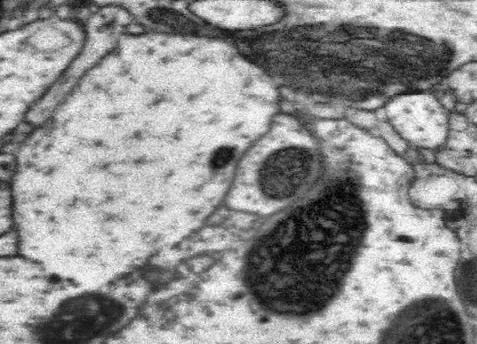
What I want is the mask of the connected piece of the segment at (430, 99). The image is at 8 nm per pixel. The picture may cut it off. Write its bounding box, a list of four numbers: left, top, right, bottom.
[385,91,451,153]

